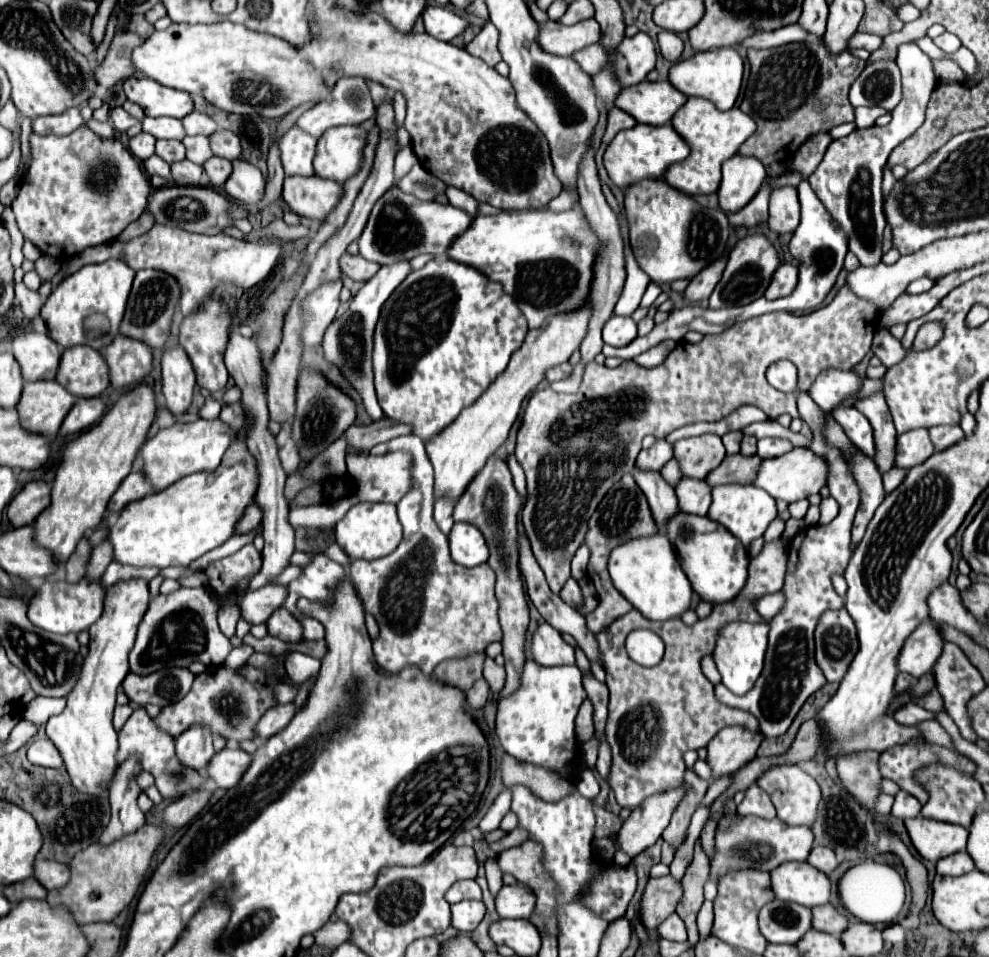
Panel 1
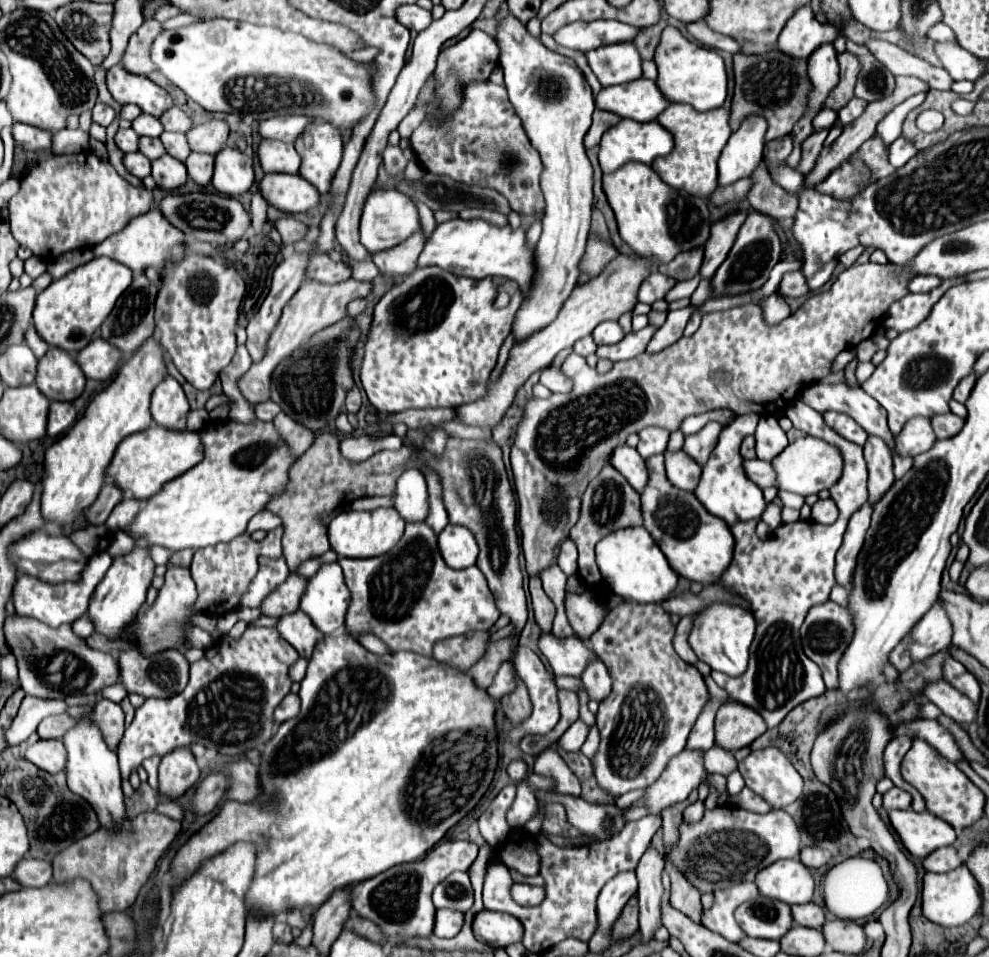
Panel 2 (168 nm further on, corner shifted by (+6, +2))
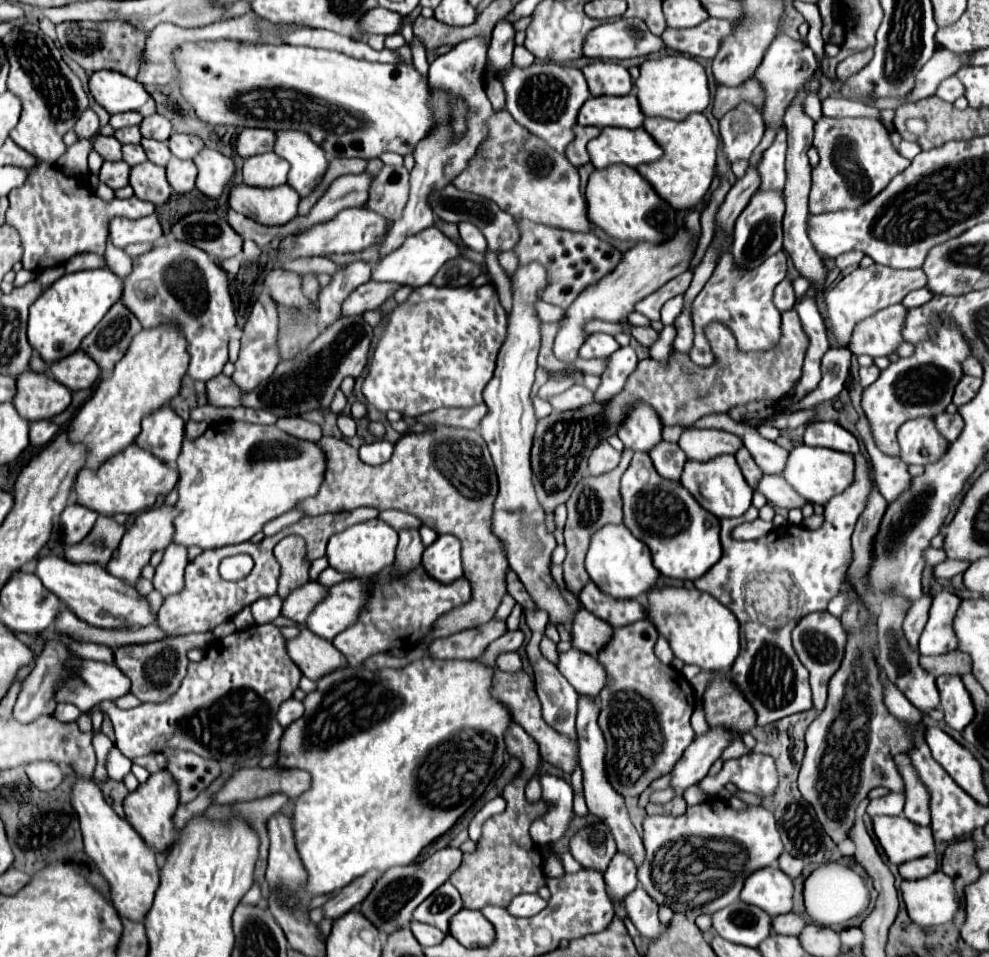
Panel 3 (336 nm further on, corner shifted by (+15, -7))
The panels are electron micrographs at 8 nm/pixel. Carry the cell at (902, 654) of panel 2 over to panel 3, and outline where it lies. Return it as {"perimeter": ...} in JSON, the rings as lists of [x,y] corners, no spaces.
{"perimeter":[[[923,594],[921,598],[917,598],[917,602],[913,602],[913,606],[905,618],[905,624],[903,624],[905,638],[907,638],[909,646],[915,650],[917,650],[917,640],[923,632],[925,622],[927,622],[927,612],[929,612],[931,600],[933,600],[933,596],[929,596],[929,594]]]}

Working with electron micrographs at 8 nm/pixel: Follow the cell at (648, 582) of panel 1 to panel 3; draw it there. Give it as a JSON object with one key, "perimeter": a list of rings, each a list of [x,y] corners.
{"perimeter":[[[609,524],[593,534],[585,558],[585,570],[589,578],[613,598],[639,598],[651,590],[659,578],[659,570],[651,562],[649,548],[637,540],[623,524]]]}

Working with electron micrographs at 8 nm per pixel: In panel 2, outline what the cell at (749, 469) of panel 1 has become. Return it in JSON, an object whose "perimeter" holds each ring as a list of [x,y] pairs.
{"perimeter":[[[760,459],[744,461],[744,471],[746,471],[746,477],[762,489],[772,487],[774,481],[776,481],[776,473],[774,473],[772,465],[766,463],[766,461],[760,461]]]}

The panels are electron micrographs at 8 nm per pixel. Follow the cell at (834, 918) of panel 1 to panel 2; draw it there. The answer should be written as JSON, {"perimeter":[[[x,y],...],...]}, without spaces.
{"perimeter":[[[804,903],[804,905],[792,905],[792,915],[798,925],[812,927],[812,929],[822,929],[826,923],[826,913],[822,907],[816,903]]]}

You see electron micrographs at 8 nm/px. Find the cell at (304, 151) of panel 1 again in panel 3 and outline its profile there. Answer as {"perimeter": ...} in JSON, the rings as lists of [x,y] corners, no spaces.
{"perimeter":[[[267,152],[247,158],[243,164],[243,182],[259,188],[275,188],[287,182],[289,162],[277,158],[277,154]]]}

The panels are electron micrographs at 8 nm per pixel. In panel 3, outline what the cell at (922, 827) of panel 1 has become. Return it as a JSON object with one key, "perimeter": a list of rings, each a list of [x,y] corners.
{"perimeter":[[[875,816],[873,830],[889,862],[893,864],[935,854],[931,828],[917,826],[905,816]]]}

